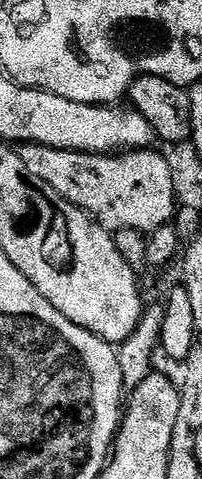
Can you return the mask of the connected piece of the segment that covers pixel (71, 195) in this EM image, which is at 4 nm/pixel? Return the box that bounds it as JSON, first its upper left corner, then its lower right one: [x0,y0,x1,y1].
[16,144,176,233]

